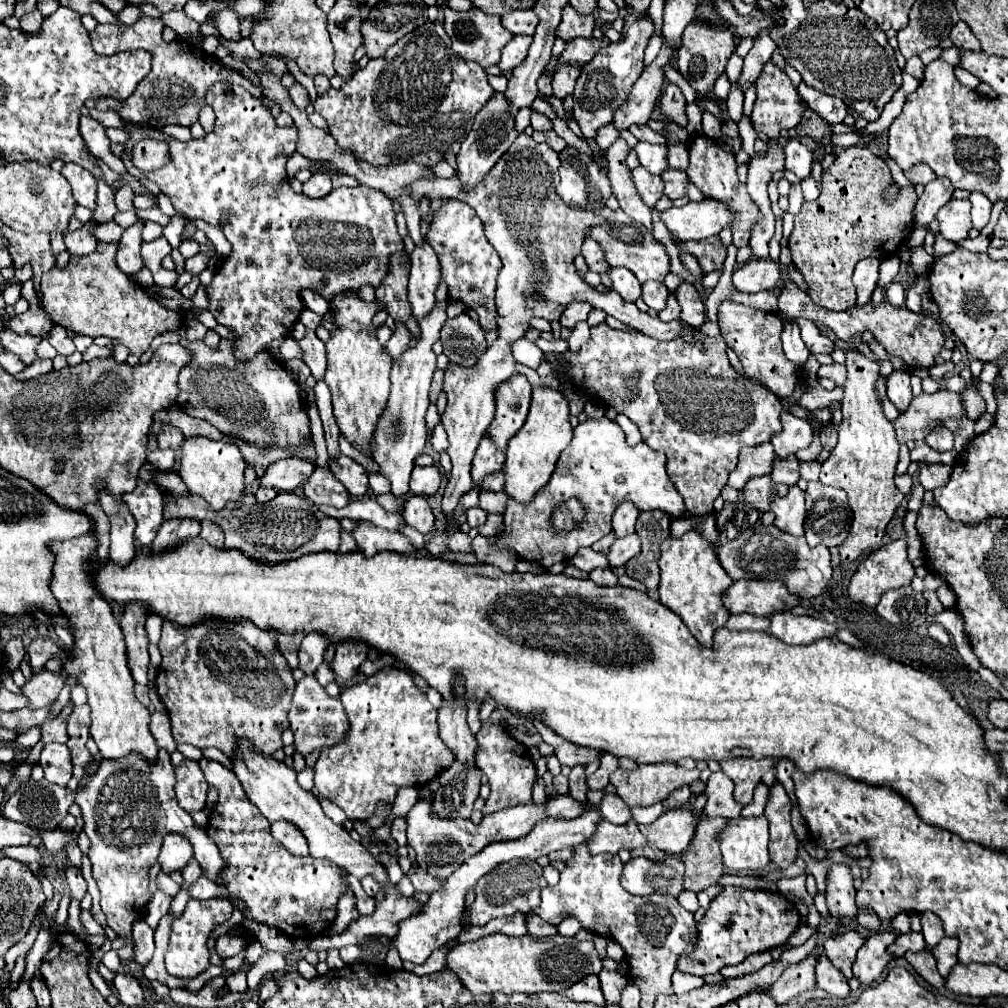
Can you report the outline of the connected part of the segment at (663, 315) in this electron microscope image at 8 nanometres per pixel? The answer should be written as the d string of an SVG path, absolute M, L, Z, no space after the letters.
M671 292L671 294L669 294L669 300L667 300L667 308L659 312L659 318L661 318L663 322L671 322L671 320L677 320L677 318L679 318L679 312L681 312L681 306L679 306L679 302L677 302L677 294Z

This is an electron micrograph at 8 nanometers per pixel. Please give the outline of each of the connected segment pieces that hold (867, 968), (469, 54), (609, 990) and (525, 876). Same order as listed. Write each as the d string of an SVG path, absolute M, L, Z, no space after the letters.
M877 932L871 934L859 948L857 960L853 964L853 976L861 984L871 984L881 976L883 968L893 958L891 954L887 954L887 946L895 942L895 938L897 938L895 932Z
M445 8L445 12L443 12L443 26L445 26L445 32L449 34L449 38L453 42L451 48L455 50L455 54L459 54L463 60L477 62L481 68L499 64L501 48L513 38L513 34L503 28L499 16L487 16L479 8L471 8L467 12L457 12L457 10Z
M601 970L599 972L599 980L601 980L601 988L603 994L607 998L607 1004L619 1002L621 1000L621 990L627 986L627 976L619 974L619 972L609 972L609 970Z
M505 862L499 864L495 870L479 878L475 886L475 900L471 906L467 906L461 914L463 924L475 924L475 926L485 926L491 918L501 918L501 916L515 916L515 914L527 914L535 910L541 902L541 890L547 886L543 878L543 868L537 862Z

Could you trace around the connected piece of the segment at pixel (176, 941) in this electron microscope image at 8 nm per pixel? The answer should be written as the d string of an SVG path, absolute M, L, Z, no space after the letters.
M187 900L185 912L181 918L173 920L171 924L171 936L169 936L169 948L165 954L167 972L179 978L193 978L209 968L209 950L207 940L213 926L225 922L229 918L231 906L227 902L219 900Z

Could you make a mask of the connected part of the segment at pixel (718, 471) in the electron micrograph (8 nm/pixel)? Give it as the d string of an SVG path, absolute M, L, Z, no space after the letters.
M603 322L591 328L591 338L579 352L565 352L561 356L575 384L583 390L591 390L603 406L611 406L617 414L625 414L637 424L645 444L667 454L667 474L683 496L687 512L705 516L713 510L713 500L727 484L727 476L735 470L739 450L743 446L769 442L771 436L781 430L779 414L783 408L769 388L741 378L735 372L727 358L727 342L721 336L711 338L701 330L693 330L693 338L697 344L685 342L681 336L661 342L639 330L613 330Z

